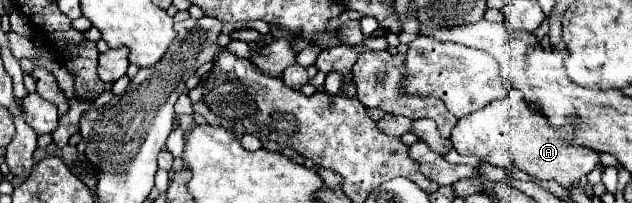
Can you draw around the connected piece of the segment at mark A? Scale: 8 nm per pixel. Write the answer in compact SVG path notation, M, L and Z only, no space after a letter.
M511 89L503 101L493 101L461 119L451 133L451 143L461 155L475 155L495 167L517 167L535 179L553 179L563 187L603 167L599 153L573 143L573 129L553 129L551 123L525 101L523 93Z

